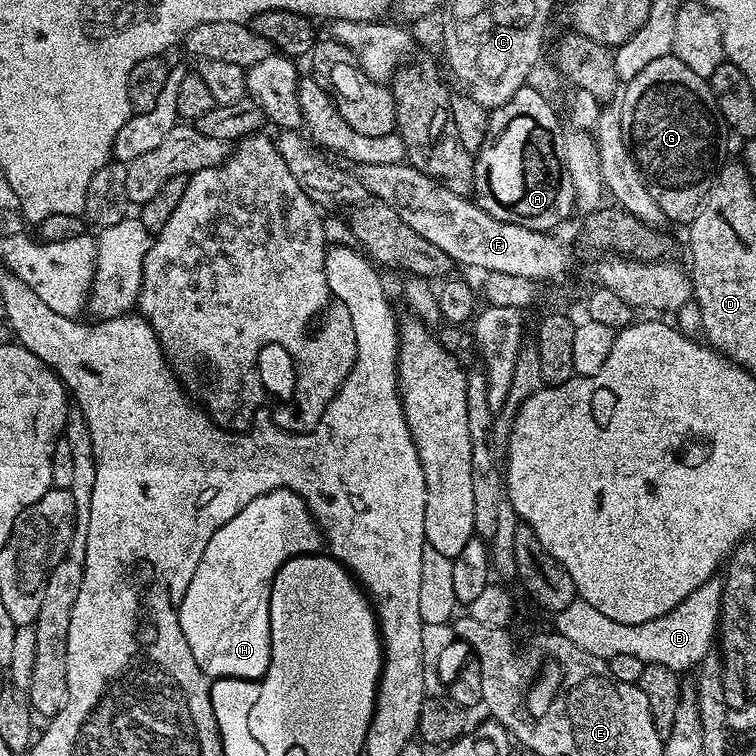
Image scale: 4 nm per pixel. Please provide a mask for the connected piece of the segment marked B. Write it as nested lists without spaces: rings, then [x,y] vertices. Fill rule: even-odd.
[[[713,578],[702,586],[698,586],[698,590],[694,590],[694,594],[690,594],[681,604],[674,606],[674,610],[662,614],[662,618],[654,618],[650,622],[642,622],[641,624],[623,624],[622,622],[608,620],[606,614],[598,614],[598,610],[594,610],[594,606],[590,606],[590,602],[577,598],[574,602],[570,602],[570,606],[566,606],[566,610],[555,613],[555,631],[566,637],[579,649],[586,650],[589,654],[598,655],[605,662],[618,654],[634,654],[634,658],[641,660],[644,665],[661,664],[662,666],[670,666],[675,672],[684,674],[687,673],[687,668],[695,669],[704,659],[704,656],[713,651],[712,639],[716,640],[718,636],[720,603],[723,593],[723,583],[719,579]]]

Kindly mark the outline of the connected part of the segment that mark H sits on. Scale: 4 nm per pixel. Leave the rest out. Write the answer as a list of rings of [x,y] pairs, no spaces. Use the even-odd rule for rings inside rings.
[[[275,488],[254,498],[252,502],[246,502],[246,506],[242,506],[242,510],[238,510],[230,522],[214,530],[214,538],[206,542],[206,550],[202,550],[202,558],[190,578],[190,586],[186,586],[183,596],[179,597],[176,610],[182,638],[186,638],[186,646],[190,646],[190,654],[194,654],[194,662],[198,662],[205,676],[212,680],[262,680],[274,654],[274,641],[271,638],[274,623],[268,617],[268,611],[275,575],[287,560],[319,553],[321,548],[322,533],[312,511],[301,496],[288,488]]]

